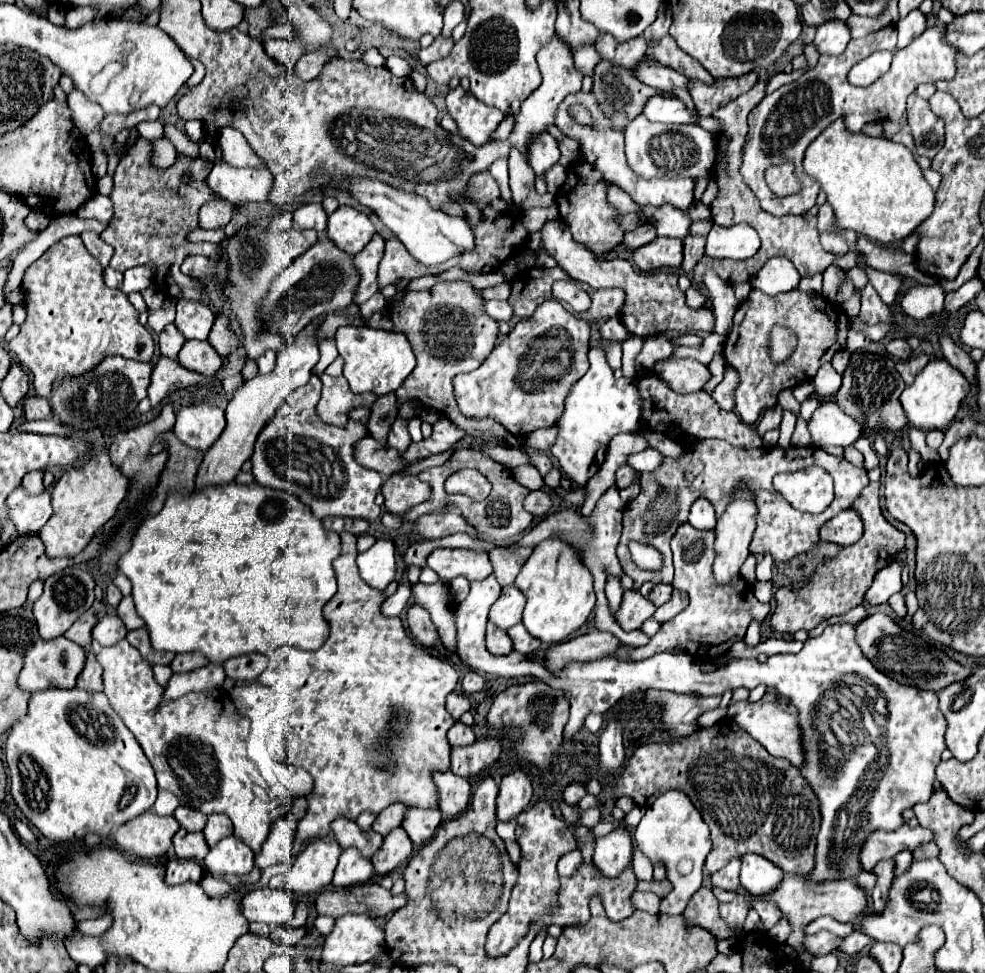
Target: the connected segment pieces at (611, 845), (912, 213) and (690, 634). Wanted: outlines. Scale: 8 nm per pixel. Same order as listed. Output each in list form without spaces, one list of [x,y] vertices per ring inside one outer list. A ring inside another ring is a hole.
[[[617,827],[603,837],[595,837],[593,863],[607,877],[617,877],[631,863],[631,853],[633,843],[625,827]]]
[[[843,121],[831,123],[805,151],[805,171],[821,183],[821,189],[827,193],[827,201],[835,211],[837,221],[845,229],[853,229],[857,235],[865,235],[883,245],[905,241],[915,229],[931,215],[935,203],[935,191],[925,181],[913,153],[889,139],[883,137],[867,137],[847,133]]]
[[[681,525],[671,541],[673,549],[673,567],[675,579],[673,587],[685,591],[689,595],[689,605],[671,621],[663,623],[661,629],[651,637],[645,647],[637,647],[629,653],[631,661],[643,661],[653,657],[655,653],[689,653],[689,655],[703,655],[703,661],[717,659],[719,655],[727,653],[735,641],[743,641],[747,627],[751,621],[763,623],[769,615],[769,605],[763,605],[755,599],[753,589],[741,577],[733,579],[727,585],[719,585],[713,579],[711,561],[713,561],[713,531],[697,531],[691,525]]]

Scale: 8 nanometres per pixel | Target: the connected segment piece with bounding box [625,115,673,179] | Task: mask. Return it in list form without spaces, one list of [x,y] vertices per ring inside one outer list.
[[[645,115],[635,117],[627,127],[625,127],[625,147],[627,147],[627,163],[629,167],[645,177],[663,177],[663,169],[659,169],[651,155],[649,155],[649,147],[651,141],[663,133],[669,133],[673,127],[671,125],[663,125],[663,123],[651,123]]]

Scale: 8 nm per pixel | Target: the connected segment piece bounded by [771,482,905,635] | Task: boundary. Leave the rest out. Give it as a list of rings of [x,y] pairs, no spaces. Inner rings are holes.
[[[870,482],[861,495],[853,501],[851,509],[855,509],[865,525],[865,533],[863,537],[849,547],[843,547],[837,557],[821,563],[813,575],[809,577],[809,581],[793,591],[793,589],[777,589],[775,591],[775,609],[771,615],[771,631],[775,633],[795,633],[799,629],[813,629],[817,627],[821,621],[833,617],[833,615],[841,615],[857,605],[863,603],[863,593],[869,589],[875,573],[883,567],[887,567],[889,563],[893,563],[895,559],[901,559],[901,551],[905,551],[905,535],[901,531],[897,531],[893,525],[887,523],[887,519],[883,517],[880,507],[880,483]]]

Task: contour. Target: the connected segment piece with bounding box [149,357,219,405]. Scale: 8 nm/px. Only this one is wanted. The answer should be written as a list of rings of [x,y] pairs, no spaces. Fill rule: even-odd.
[[[159,357],[159,361],[153,365],[151,373],[151,385],[149,385],[149,399],[151,405],[161,403],[169,393],[177,389],[185,389],[189,385],[219,385],[215,379],[203,377],[199,373],[191,373],[189,369],[181,367],[179,361]]]

